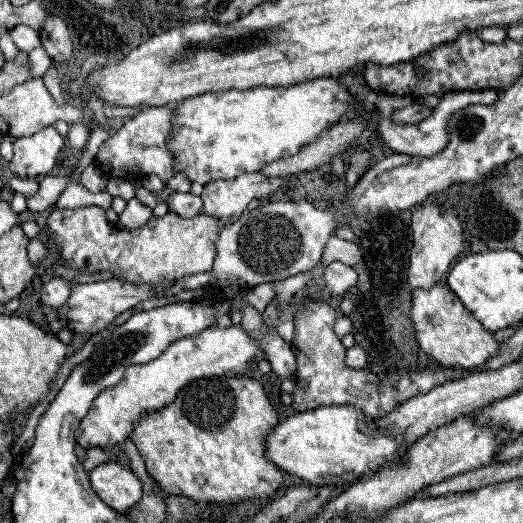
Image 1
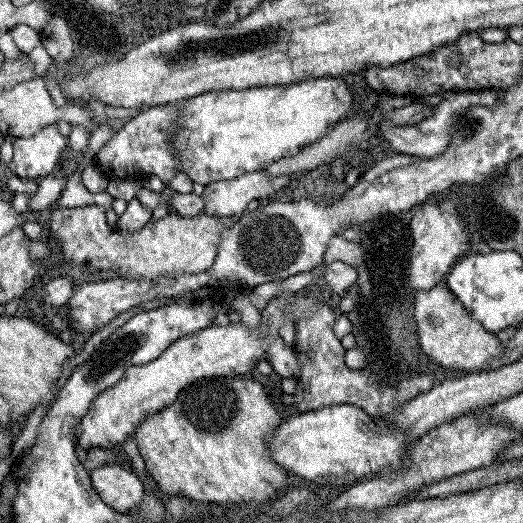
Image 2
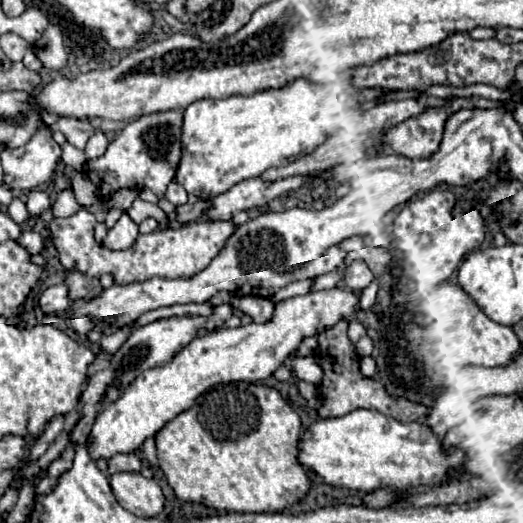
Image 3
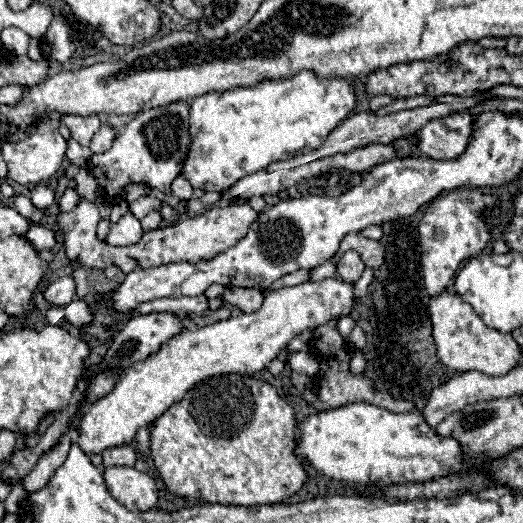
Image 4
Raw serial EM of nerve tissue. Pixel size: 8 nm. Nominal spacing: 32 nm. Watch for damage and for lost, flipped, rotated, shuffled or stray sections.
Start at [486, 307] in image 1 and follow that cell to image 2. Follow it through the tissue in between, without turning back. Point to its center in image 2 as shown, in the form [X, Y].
[497, 289]

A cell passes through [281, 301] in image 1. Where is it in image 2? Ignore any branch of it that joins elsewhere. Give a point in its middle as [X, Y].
[299, 282]

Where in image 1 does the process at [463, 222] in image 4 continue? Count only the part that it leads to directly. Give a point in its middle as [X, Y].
[438, 236]

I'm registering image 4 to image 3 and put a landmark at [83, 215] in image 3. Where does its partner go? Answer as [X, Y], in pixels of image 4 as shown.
[86, 209]

